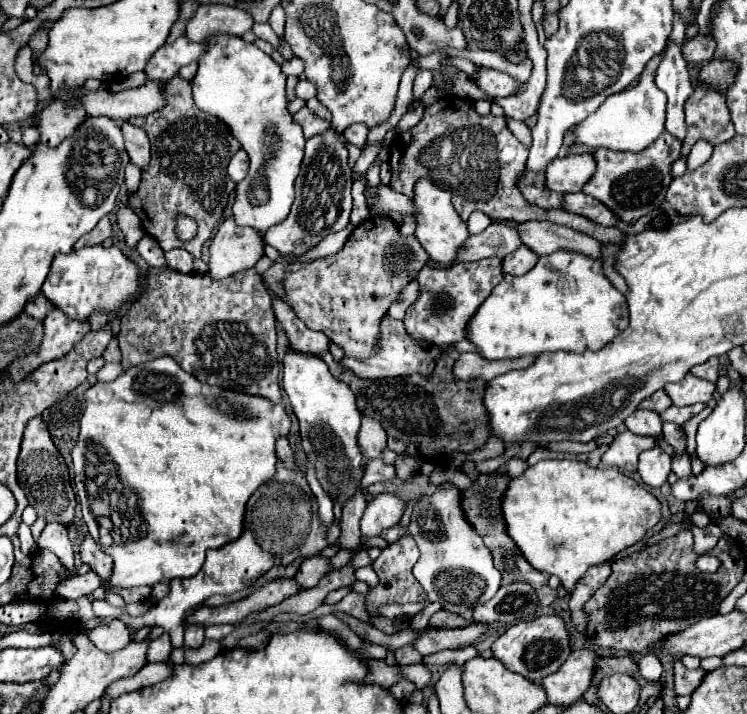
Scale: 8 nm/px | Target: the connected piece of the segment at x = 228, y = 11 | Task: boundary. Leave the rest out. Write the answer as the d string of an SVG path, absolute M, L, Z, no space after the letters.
M200 5L186 27L186 37L194 43L202 43L212 33L244 35L252 29L252 25L252 17L248 17L242 9L228 5Z

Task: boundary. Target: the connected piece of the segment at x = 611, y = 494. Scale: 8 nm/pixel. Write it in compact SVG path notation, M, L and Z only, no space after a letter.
M538 461L528 467L520 477L508 483L502 501L504 523L508 529L508 537L516 541L524 559L538 571L558 575L562 587L572 591L576 581L586 573L590 565L604 563L624 551L626 547L640 541L652 525L660 519L660 503L642 489L634 479L626 477L615 468L594 469L580 461Z

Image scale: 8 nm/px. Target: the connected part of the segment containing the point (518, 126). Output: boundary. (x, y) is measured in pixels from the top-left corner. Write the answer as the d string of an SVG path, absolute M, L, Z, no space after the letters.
M508 119L508 129L514 133L516 139L520 139L520 141L524 143L524 147L530 147L532 137L530 137L530 129L526 127L526 123L520 123L520 121L514 121L514 119Z

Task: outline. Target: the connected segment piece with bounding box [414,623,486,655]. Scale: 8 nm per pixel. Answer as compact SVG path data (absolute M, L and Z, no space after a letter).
M468 625L464 629L432 629L428 627L428 633L418 637L414 641L414 647L420 651L420 655L432 655L444 649L458 649L468 643L474 643L476 639L484 637L486 627L484 625Z

